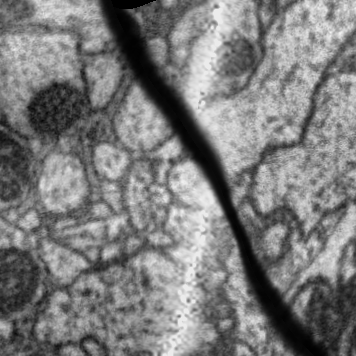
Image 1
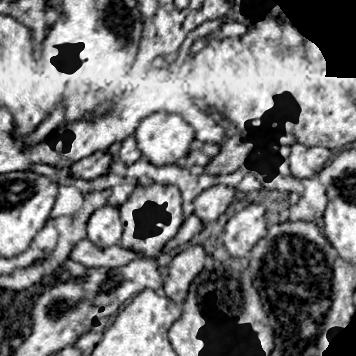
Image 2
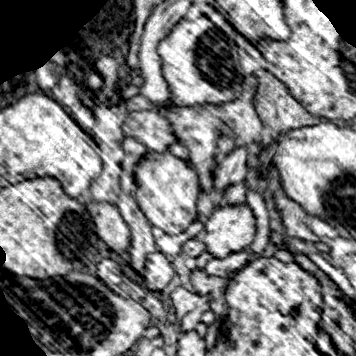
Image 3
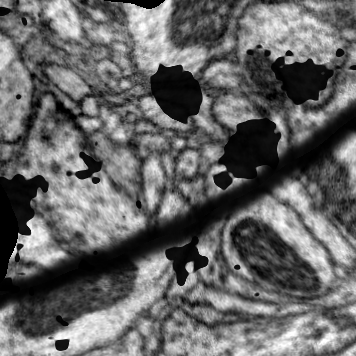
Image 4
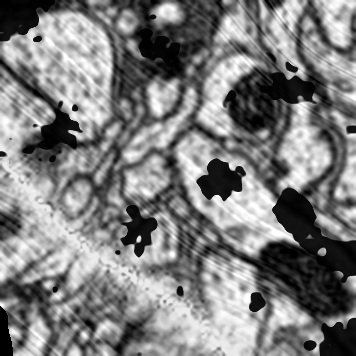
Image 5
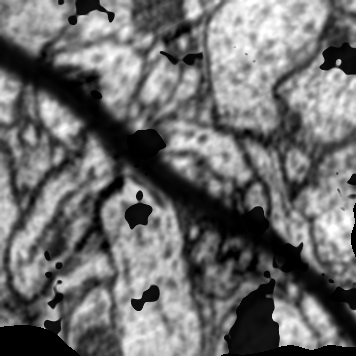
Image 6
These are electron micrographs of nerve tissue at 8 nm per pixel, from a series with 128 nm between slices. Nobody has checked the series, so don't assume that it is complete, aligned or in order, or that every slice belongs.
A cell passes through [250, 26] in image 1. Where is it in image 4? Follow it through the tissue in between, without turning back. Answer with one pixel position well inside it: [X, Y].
[274, 247]

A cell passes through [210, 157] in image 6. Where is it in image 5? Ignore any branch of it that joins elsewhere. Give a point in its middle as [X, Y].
[159, 136]

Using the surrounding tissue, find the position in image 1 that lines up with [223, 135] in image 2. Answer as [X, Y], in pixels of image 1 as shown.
[152, 225]

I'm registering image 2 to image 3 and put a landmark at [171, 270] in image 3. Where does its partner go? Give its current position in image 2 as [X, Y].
[227, 185]

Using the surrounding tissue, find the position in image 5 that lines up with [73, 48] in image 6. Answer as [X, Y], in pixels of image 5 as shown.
[248, 60]

